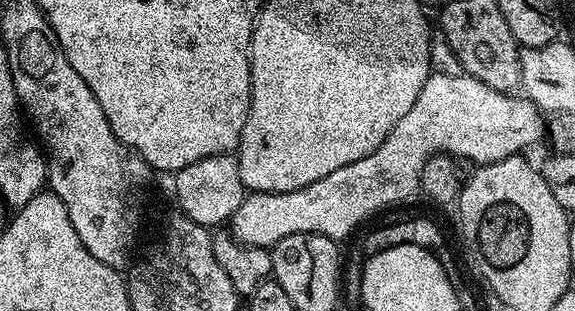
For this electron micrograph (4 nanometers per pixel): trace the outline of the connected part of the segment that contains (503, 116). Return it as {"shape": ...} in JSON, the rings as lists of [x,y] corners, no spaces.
{"shape":[[[432,73],[426,79],[418,99],[414,99],[414,107],[398,119],[394,131],[386,135],[382,147],[366,159],[358,159],[358,163],[350,163],[346,167],[338,167],[338,171],[330,171],[326,179],[318,179],[318,183],[310,183],[298,191],[285,193],[248,193],[238,207],[238,211],[230,222],[230,232],[236,240],[244,245],[263,245],[271,247],[290,235],[299,233],[317,233],[323,237],[341,239],[348,237],[371,213],[384,209],[387,205],[396,205],[399,201],[408,201],[417,196],[420,187],[422,167],[432,157],[447,155],[453,159],[469,157],[477,166],[489,165],[507,157],[515,157],[525,152],[527,145],[536,145],[546,137],[546,117],[536,108],[527,96],[499,93],[486,83],[467,75],[442,75]]]}

